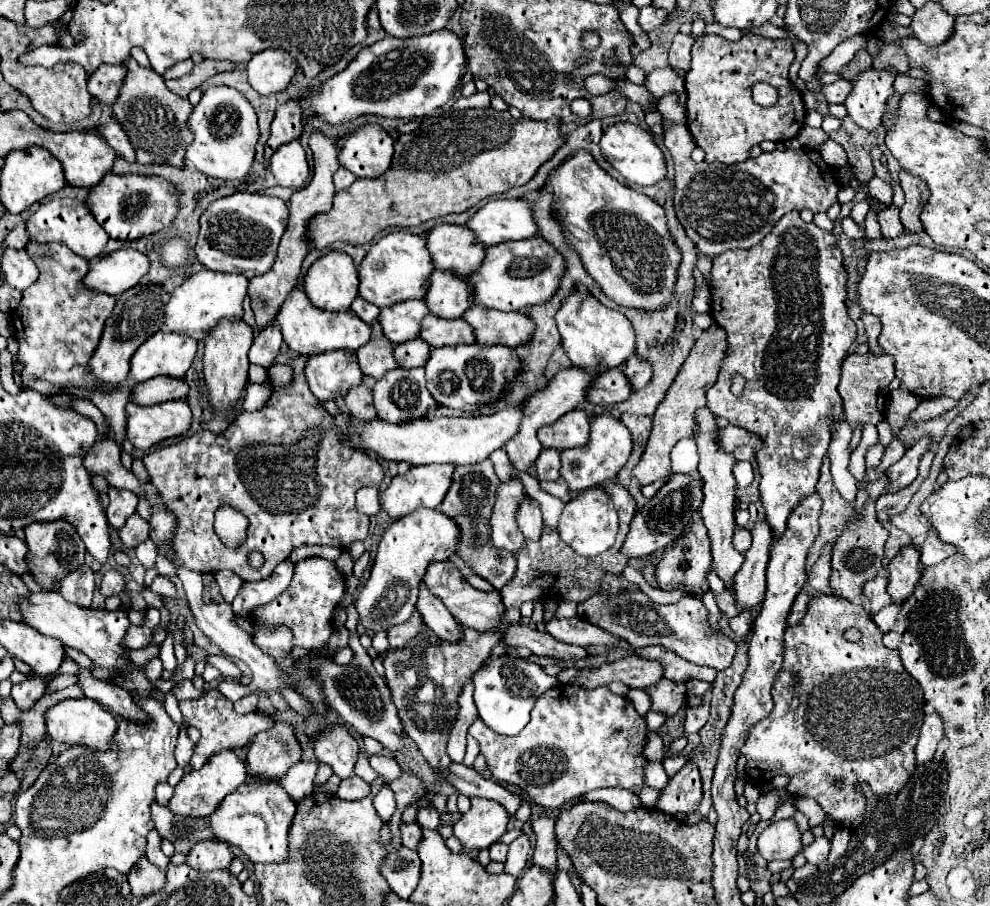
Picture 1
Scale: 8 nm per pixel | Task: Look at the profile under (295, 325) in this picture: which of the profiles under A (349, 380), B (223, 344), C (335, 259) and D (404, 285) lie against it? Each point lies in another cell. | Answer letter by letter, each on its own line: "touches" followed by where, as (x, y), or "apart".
A: touches (332, 350)
B: apart
C: touches (319, 307)
D: apart

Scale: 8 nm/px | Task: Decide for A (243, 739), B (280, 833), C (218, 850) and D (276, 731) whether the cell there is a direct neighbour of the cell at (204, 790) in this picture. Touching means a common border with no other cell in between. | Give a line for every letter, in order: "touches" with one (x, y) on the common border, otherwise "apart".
A: touches (214, 755)
B: touches (226, 797)
C: apart
D: touches (246, 769)

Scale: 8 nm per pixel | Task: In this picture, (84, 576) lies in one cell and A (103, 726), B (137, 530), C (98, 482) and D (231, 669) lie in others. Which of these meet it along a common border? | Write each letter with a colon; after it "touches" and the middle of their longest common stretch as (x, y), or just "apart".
A: apart
B: apart
C: apart
D: apart

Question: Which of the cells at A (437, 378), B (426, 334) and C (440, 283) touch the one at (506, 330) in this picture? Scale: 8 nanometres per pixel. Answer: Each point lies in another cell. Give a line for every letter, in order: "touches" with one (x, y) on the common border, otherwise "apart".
A: touches (494, 345)
B: touches (470, 326)
C: touches (467, 309)

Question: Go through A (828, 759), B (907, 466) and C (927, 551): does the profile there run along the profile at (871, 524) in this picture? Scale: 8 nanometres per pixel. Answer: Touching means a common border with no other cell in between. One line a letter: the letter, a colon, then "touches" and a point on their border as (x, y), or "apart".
A: touches (842, 597)
B: touches (887, 481)
C: apart

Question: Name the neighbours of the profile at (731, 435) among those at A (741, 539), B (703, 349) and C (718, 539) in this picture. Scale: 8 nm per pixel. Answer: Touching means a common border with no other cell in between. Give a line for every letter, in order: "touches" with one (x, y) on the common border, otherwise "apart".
A: apart
B: apart
C: touches (721, 444)

